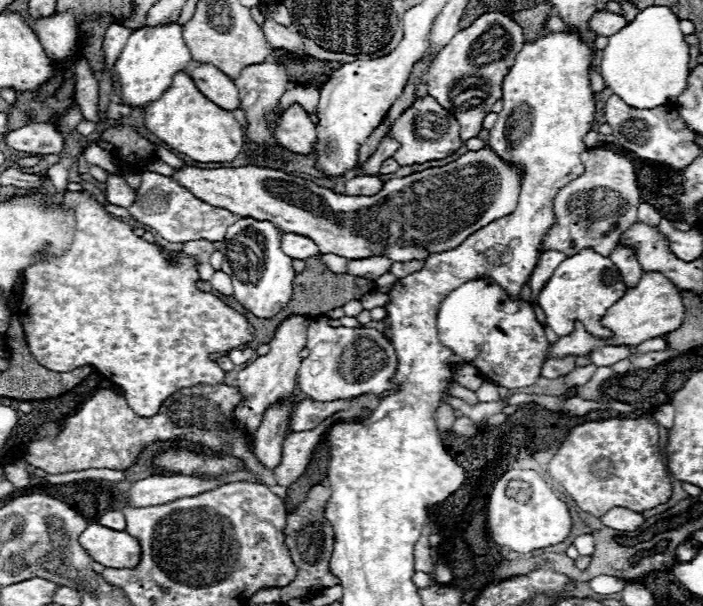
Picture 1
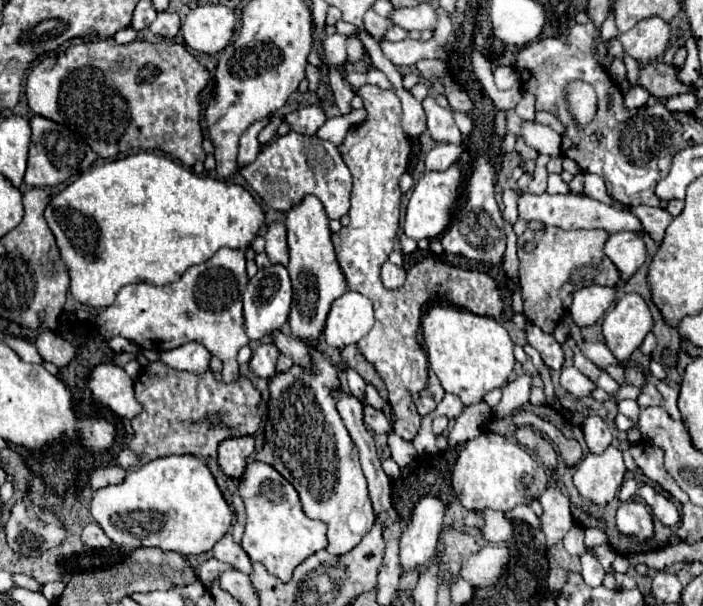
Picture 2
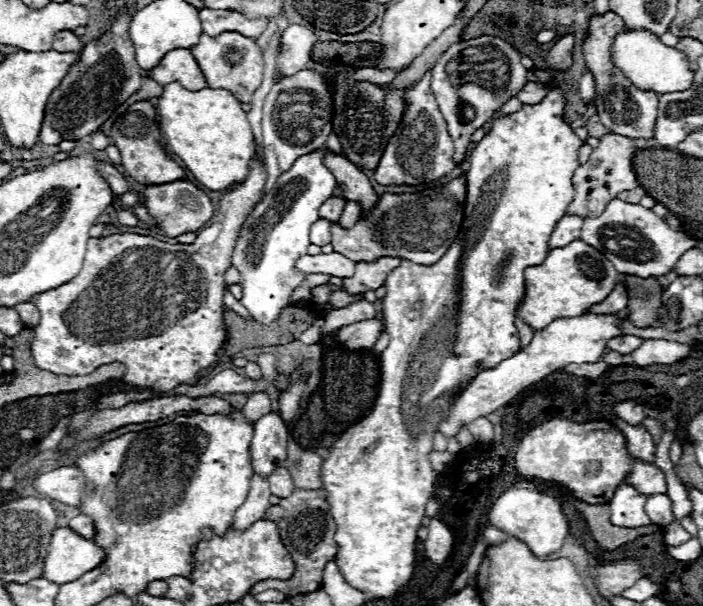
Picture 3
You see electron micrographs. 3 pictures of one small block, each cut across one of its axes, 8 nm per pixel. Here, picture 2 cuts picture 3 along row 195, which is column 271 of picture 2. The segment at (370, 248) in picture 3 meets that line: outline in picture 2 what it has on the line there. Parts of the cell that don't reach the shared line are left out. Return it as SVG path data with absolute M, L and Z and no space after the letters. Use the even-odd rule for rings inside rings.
M314 350L314 366L316 366L316 374L308 374L308 372L300 370L300 366L292 366L292 370L276 374L272 378L270 414L268 414L268 422L266 422L266 430L264 430L264 434L268 438L264 442L264 448L256 454L256 460L276 468L296 488L306 516L314 518L314 520L322 520L328 526L328 532L326 532L328 548L326 550L334 556L342 556L342 554L348 554L354 546L358 546L360 540L364 538L364 534L368 534L372 530L376 516L372 510L372 502L368 498L366 478L360 470L356 446L350 440L348 430L330 396L330 392L336 386L340 386L336 370L316 350Z

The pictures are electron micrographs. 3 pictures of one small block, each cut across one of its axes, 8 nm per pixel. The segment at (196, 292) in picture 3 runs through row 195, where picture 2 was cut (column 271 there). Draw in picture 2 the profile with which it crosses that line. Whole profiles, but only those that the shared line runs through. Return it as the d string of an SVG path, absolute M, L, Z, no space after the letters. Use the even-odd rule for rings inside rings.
M272 224L266 232L266 254L272 264L288 266L288 242L286 242L286 226Z

